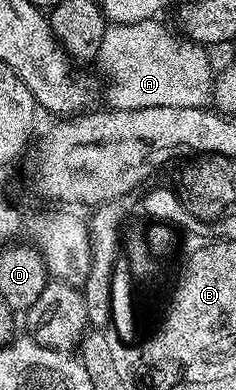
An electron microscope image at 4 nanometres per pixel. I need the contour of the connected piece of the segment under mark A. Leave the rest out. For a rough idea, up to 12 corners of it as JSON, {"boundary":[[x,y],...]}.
{"boundary":[[161,22],[108,24],[110,108],[212,104],[208,50]]}

